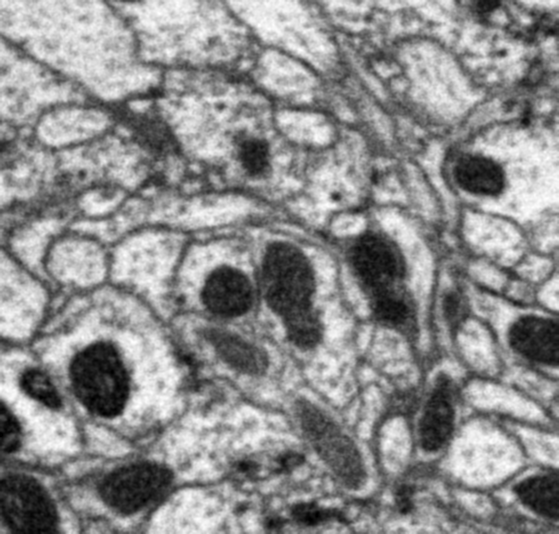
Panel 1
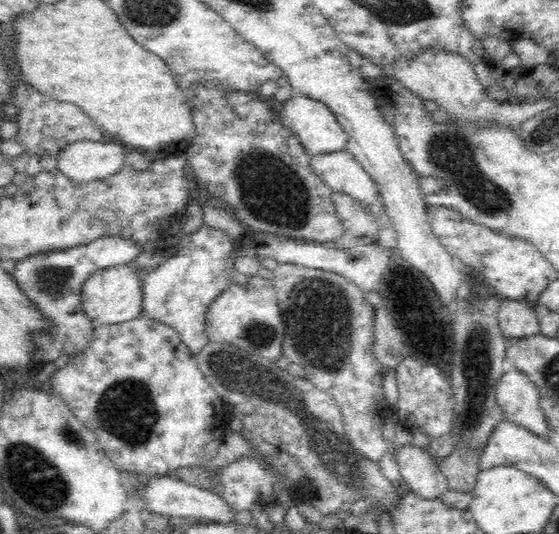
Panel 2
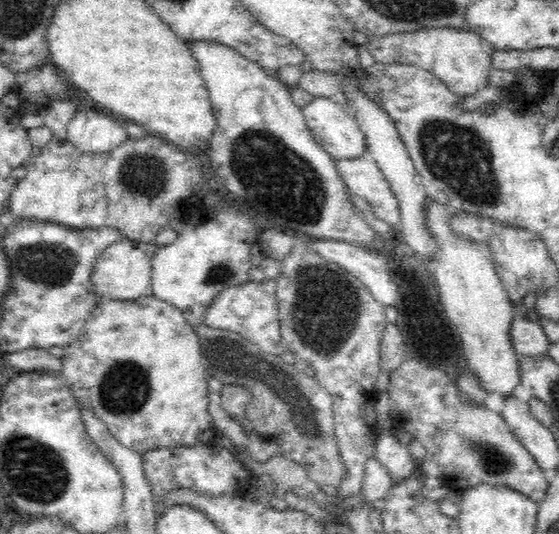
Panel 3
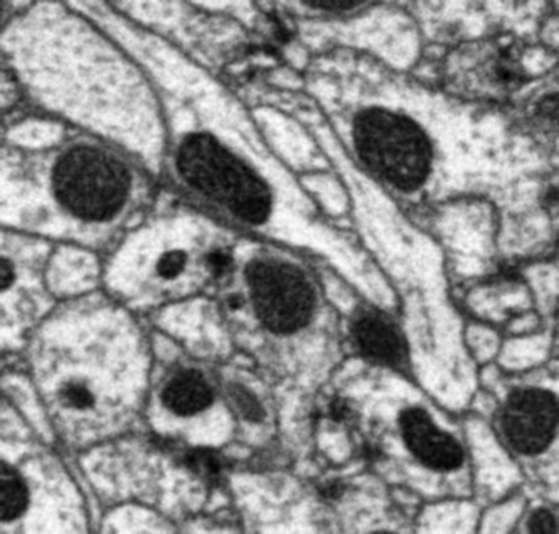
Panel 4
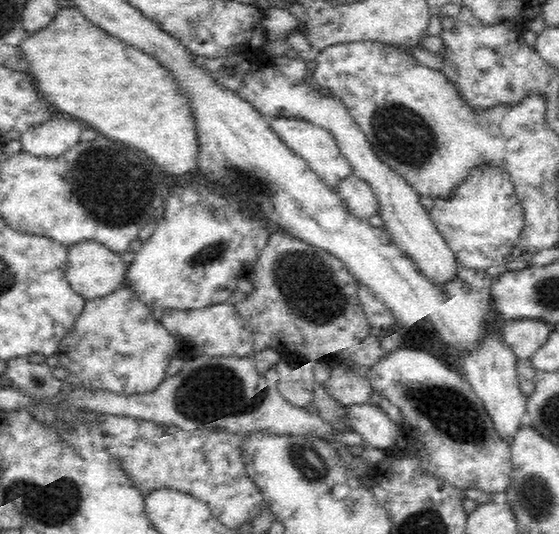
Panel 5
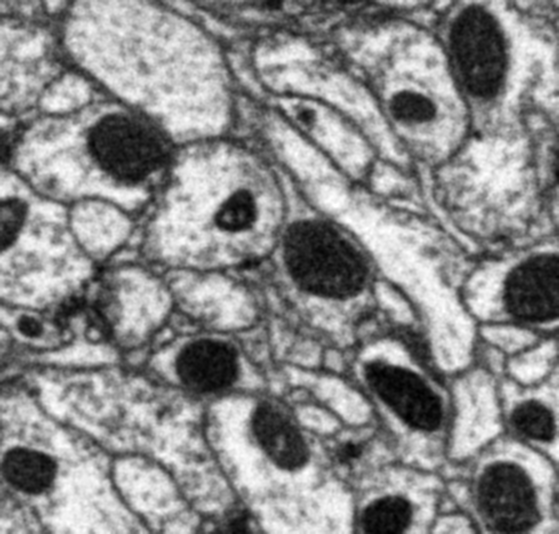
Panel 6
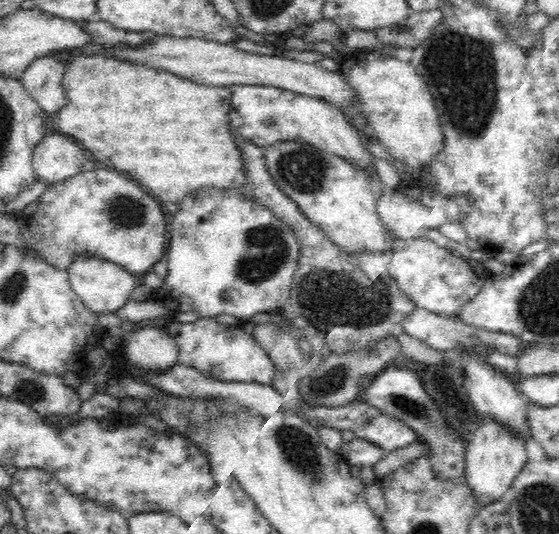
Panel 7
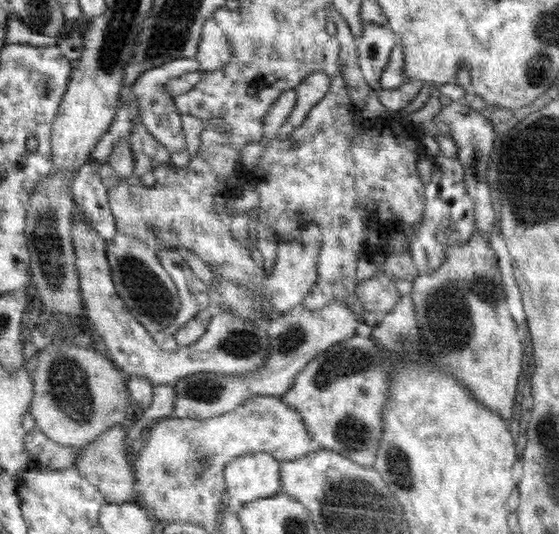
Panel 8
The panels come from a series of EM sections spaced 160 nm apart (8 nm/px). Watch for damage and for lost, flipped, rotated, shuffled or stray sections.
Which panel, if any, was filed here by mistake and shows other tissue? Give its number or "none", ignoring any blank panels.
8

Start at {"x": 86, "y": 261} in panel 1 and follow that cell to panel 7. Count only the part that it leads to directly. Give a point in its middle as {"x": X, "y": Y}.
{"x": 105, "y": 288}

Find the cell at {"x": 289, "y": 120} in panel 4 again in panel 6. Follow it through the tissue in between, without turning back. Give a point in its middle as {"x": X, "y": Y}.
{"x": 333, "y": 132}

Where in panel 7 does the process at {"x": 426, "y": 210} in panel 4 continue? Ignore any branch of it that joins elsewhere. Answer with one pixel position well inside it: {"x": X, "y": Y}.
{"x": 515, "y": 108}

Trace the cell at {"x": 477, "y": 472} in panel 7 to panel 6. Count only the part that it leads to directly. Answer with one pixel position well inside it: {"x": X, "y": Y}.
{"x": 479, "y": 417}

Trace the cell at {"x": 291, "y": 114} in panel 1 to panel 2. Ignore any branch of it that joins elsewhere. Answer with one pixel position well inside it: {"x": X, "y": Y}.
{"x": 341, "y": 173}

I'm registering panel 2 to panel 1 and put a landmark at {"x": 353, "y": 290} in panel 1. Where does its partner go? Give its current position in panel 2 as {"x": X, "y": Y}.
{"x": 380, "y": 327}

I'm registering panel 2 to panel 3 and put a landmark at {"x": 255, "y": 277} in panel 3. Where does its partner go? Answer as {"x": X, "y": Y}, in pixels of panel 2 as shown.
{"x": 252, "y": 286}

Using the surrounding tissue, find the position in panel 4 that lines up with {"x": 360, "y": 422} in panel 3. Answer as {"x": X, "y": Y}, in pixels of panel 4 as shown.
{"x": 308, "y": 422}

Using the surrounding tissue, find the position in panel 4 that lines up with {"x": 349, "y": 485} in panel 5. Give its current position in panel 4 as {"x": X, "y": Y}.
{"x": 303, "y": 495}

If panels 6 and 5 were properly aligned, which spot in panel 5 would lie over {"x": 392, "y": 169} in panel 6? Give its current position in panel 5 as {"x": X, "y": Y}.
{"x": 382, "y": 190}

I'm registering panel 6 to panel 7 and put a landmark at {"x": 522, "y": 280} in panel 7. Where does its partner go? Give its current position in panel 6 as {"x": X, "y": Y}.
{"x": 507, "y": 265}

